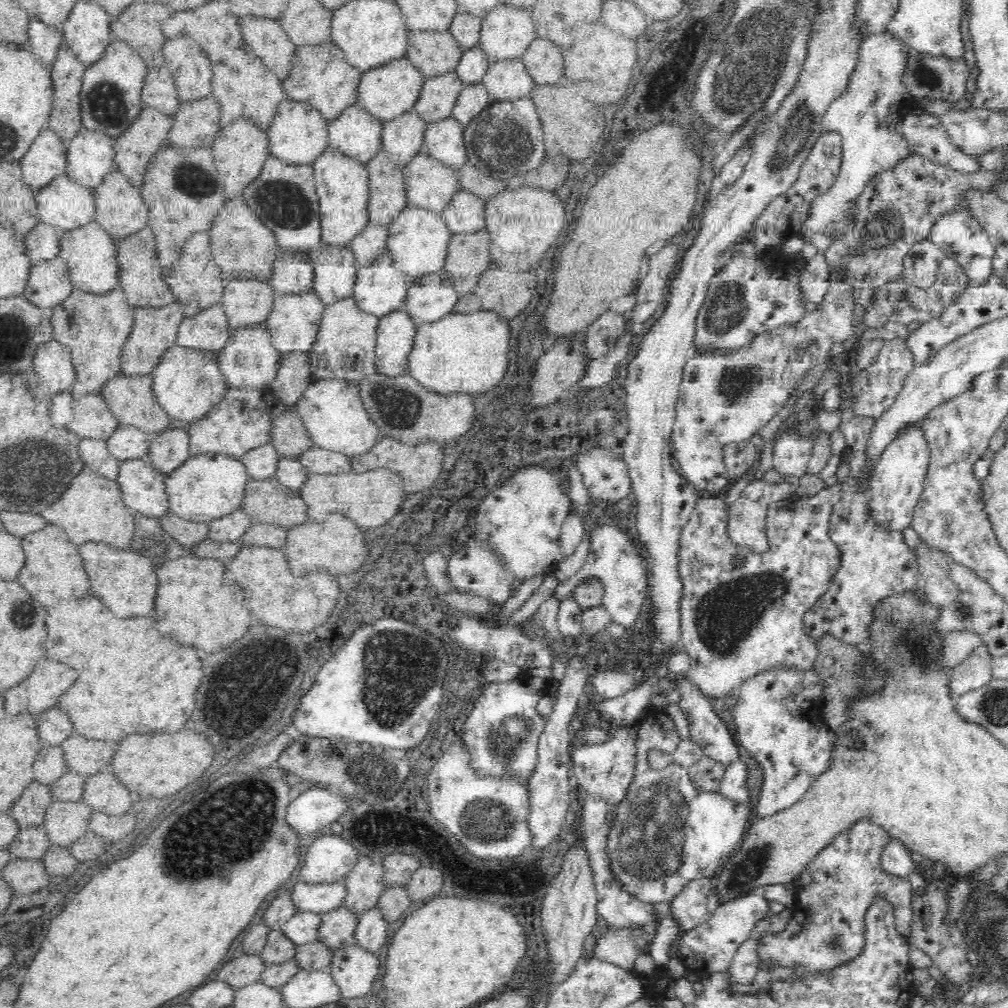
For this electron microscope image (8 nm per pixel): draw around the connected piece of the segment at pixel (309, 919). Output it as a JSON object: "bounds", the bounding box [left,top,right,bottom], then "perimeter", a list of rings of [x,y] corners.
{"bounds":[282,912,322,945],"perimeter":[[[299,912],[287,920],[282,932],[297,945],[314,943],[320,939],[318,928],[322,924],[321,915],[314,912]]]}

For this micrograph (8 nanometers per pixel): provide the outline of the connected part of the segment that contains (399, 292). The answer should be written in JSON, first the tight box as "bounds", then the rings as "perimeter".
{"bounds":[351,252,410,318],"perimeter":[[[388,252],[370,264],[357,267],[351,297],[365,313],[378,318],[404,307],[410,279],[392,261]]]}

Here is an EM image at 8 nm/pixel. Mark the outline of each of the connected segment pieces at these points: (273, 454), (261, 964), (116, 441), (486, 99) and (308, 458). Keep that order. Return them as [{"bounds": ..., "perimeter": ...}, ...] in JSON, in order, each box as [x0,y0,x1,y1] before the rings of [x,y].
[{"bounds":[240,442,279,480],"perimeter":[[[266,442],[245,452],[240,461],[248,476],[262,480],[274,477],[279,457],[275,448]]]},{"bounds":[216,952,266,990],"perimeter":[[[238,952],[229,962],[223,965],[217,972],[216,978],[230,983],[234,990],[238,990],[246,984],[258,981],[264,970],[266,962],[260,952]]]},{"bounds":[106,425,150,461],"perimeter":[[[119,425],[106,440],[109,453],[119,461],[124,459],[146,459],[150,435],[132,425]]]},{"bounds":[451,82,492,126],"perimeter":[[[481,82],[470,83],[463,86],[455,102],[451,117],[464,126],[492,104],[492,96],[487,93]]]},{"bounds":[298,442,353,474],"perimeter":[[[314,442],[299,454],[298,459],[312,473],[340,474],[353,470],[350,457],[326,450]]]}]

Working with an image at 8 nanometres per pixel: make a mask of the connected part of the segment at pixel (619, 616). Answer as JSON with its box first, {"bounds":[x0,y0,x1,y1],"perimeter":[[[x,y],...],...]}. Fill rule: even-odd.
{"bounds":[554,522,647,629],"perimeter":[[[599,522],[587,530],[588,558],[575,575],[567,578],[555,588],[554,598],[559,601],[573,596],[573,591],[584,582],[584,580],[598,580],[602,586],[601,605],[611,617],[614,623],[623,625],[629,629],[638,620],[641,607],[647,600],[647,569],[646,559],[638,555],[632,538],[621,531],[616,531],[612,523]]]}

